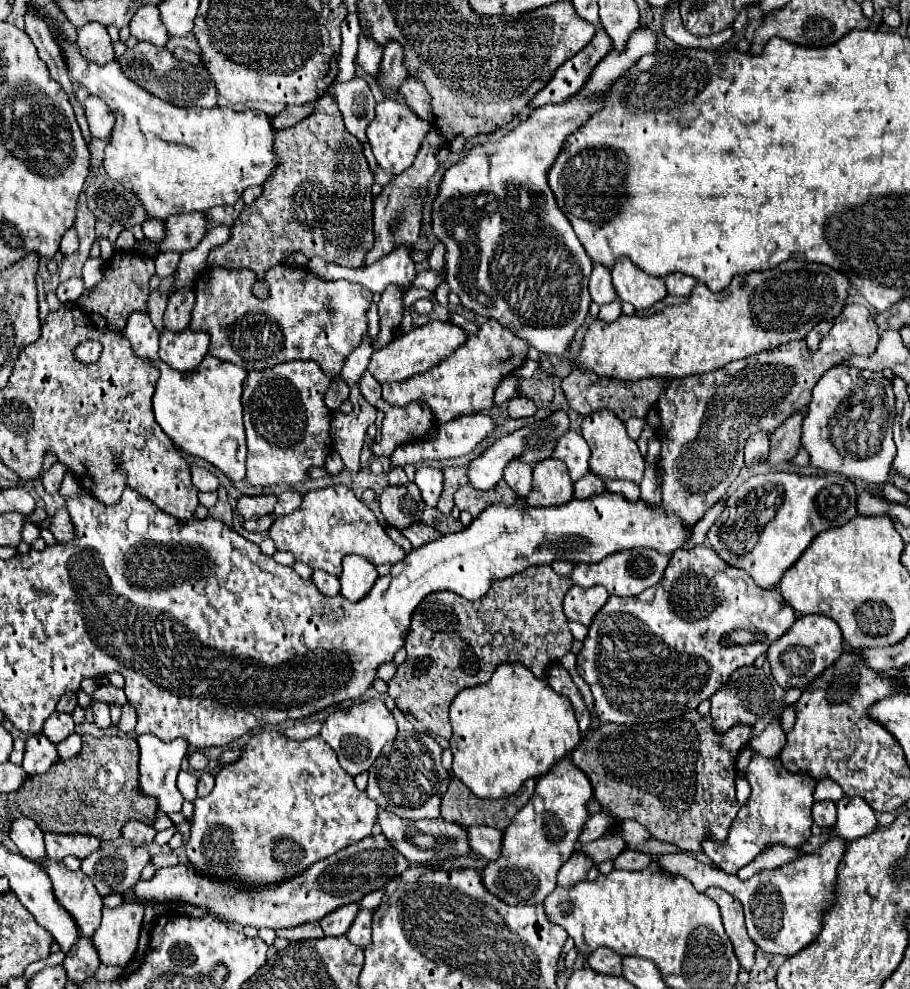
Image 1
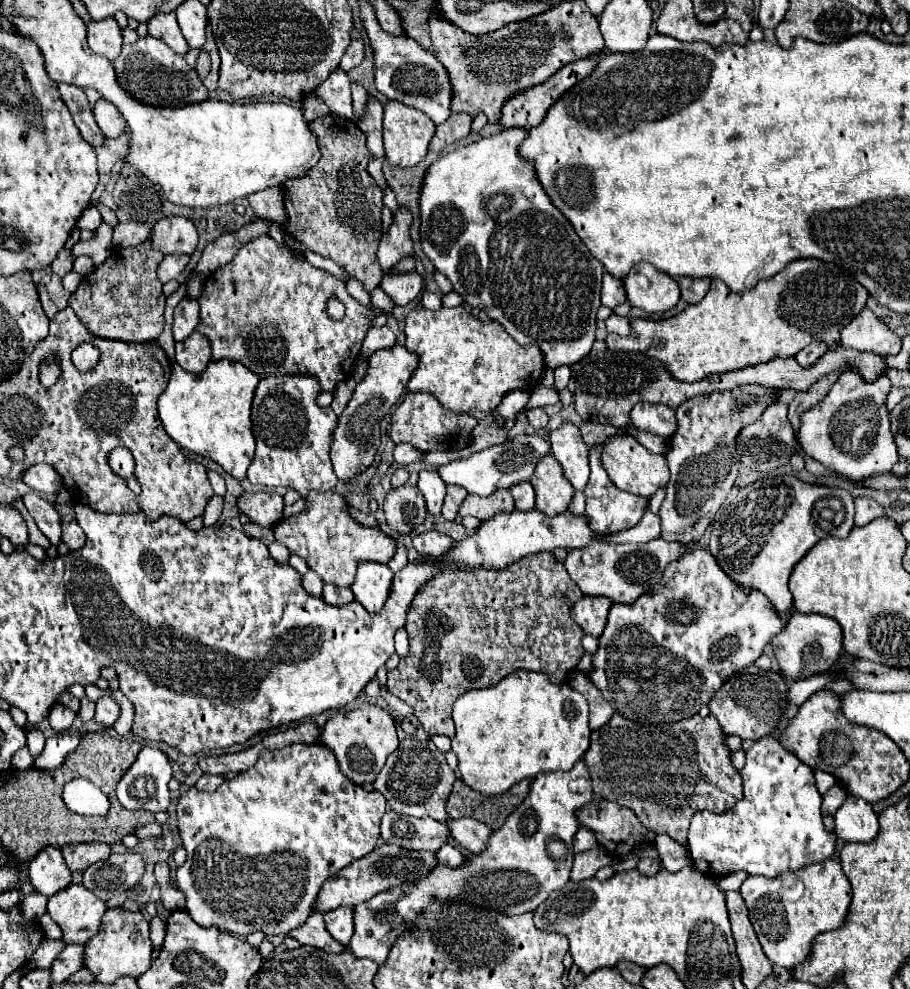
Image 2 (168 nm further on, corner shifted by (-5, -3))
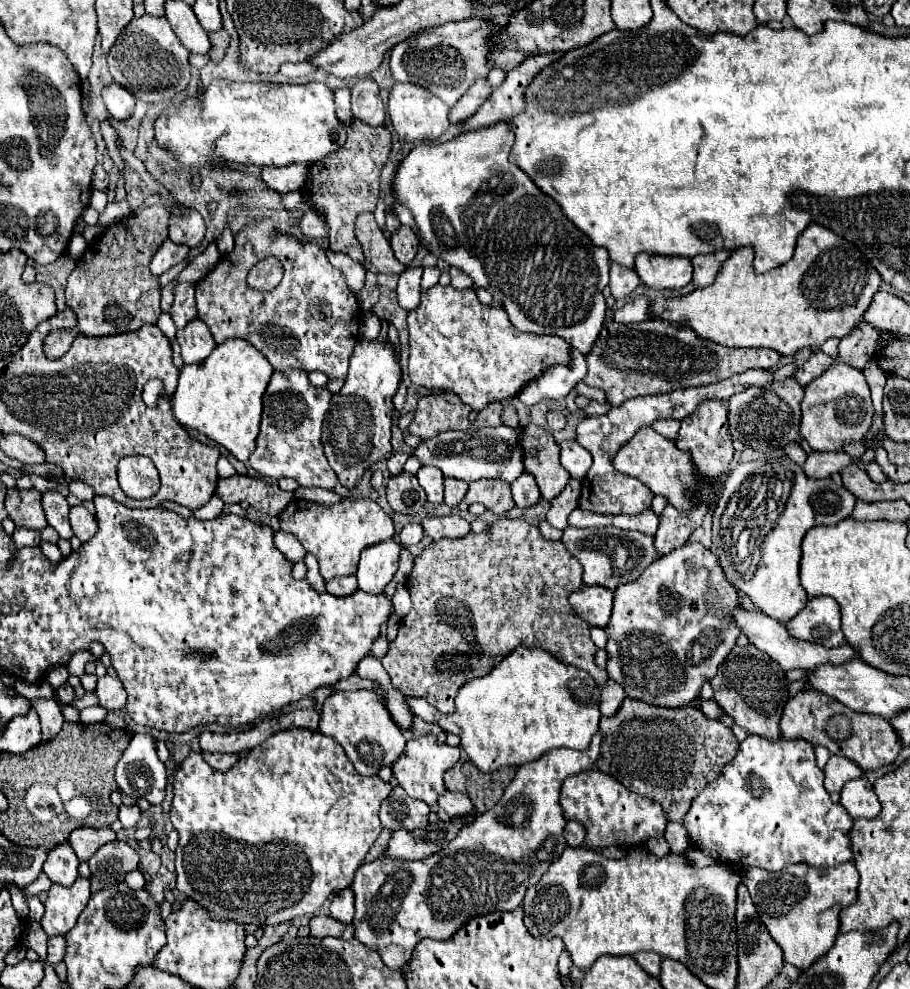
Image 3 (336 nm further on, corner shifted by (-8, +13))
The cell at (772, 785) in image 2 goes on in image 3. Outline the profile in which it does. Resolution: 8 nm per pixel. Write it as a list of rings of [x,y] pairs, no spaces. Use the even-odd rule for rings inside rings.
[[[748,734],[744,742],[740,742],[740,750],[734,756],[734,760],[722,770],[722,776],[714,782],[710,782],[702,794],[698,794],[690,806],[690,812],[684,816],[684,826],[690,834],[690,840],[696,848],[700,848],[704,854],[716,858],[716,860],[730,860],[734,866],[740,868],[748,868],[748,866],[760,866],[766,870],[782,870],[788,864],[810,864],[810,866],[834,866],[840,862],[848,862],[852,860],[852,848],[850,848],[850,840],[848,840],[848,832],[852,828],[852,818],[850,814],[844,810],[842,804],[834,804],[824,788],[824,772],[816,766],[816,758],[814,758],[814,746],[806,744],[806,740],[786,740],[786,738],[778,738],[776,742],[758,736],[758,734]]]

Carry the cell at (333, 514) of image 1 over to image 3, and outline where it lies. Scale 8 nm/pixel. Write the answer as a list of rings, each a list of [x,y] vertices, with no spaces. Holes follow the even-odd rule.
[[[348,498],[334,506],[324,506],[308,500],[292,500],[278,518],[280,530],[294,534],[300,544],[318,558],[320,574],[324,580],[356,574],[360,552],[372,544],[386,542],[396,534],[390,516],[374,500]]]

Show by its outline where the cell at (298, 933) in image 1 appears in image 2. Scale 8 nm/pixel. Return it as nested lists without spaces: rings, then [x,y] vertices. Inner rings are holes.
[[[315,912],[309,916],[309,920],[295,928],[289,936],[293,936],[295,940],[299,940],[301,944],[309,944],[309,946],[315,946],[315,948],[321,948],[321,950],[327,950],[327,952],[345,952],[347,946],[339,944],[325,928],[325,922],[323,922],[323,914]]]

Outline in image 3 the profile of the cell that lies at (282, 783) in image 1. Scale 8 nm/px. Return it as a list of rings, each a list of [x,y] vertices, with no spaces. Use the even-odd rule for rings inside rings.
[[[304,728],[296,730],[282,730],[264,740],[258,748],[252,748],[246,756],[242,756],[228,772],[218,772],[210,768],[202,754],[190,754],[178,768],[174,776],[174,800],[170,810],[170,820],[174,828],[180,834],[180,844],[176,848],[176,876],[178,876],[178,890],[186,896],[194,898],[198,904],[206,906],[210,916],[218,920],[232,920],[244,926],[276,926],[282,922],[288,922],[296,916],[310,916],[314,914],[334,892],[340,892],[342,888],[348,888],[352,884],[354,872],[374,840],[378,838],[382,830],[382,822],[378,818],[382,800],[390,794],[392,786],[384,782],[380,776],[360,776],[356,768],[350,764],[344,750],[338,746],[338,742],[332,736],[324,736],[322,732],[312,732]]]

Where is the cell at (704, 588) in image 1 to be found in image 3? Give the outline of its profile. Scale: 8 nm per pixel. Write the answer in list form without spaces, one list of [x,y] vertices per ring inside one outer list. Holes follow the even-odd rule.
[[[686,542],[682,548],[660,556],[642,572],[636,582],[622,584],[614,590],[614,608],[608,626],[608,676],[618,682],[626,696],[666,708],[680,708],[696,700],[704,682],[712,680],[722,660],[732,652],[736,640],[742,636],[734,622],[732,610],[742,606],[738,590],[726,580],[718,558],[700,542]]]

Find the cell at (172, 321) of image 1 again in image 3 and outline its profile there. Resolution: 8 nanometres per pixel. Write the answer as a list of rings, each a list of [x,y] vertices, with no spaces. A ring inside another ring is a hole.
[[[182,282],[174,290],[174,304],[170,316],[176,328],[184,328],[190,320],[196,318],[196,300],[194,300],[194,284]]]

